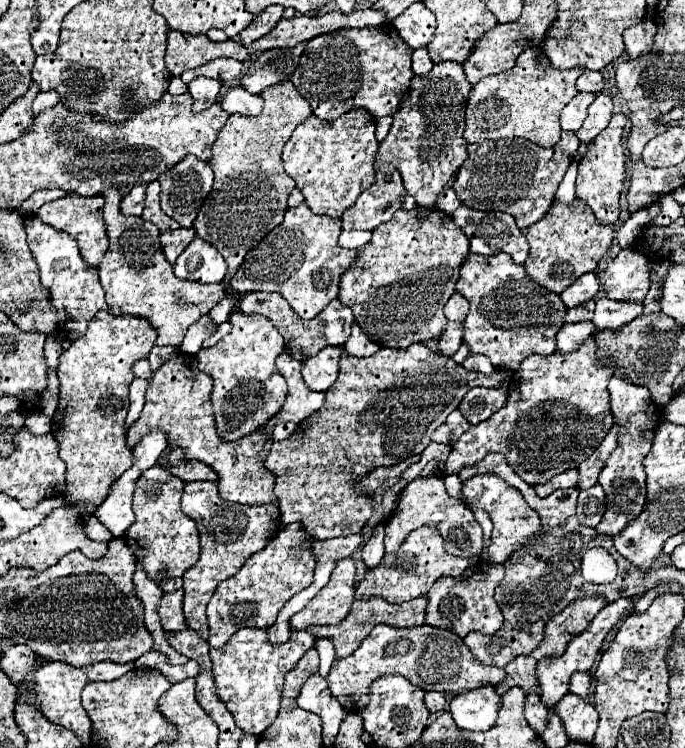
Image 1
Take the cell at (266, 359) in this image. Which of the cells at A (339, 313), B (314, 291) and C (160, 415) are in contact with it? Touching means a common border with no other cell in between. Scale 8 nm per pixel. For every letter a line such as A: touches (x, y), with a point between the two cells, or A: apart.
A: touches (269, 321)
B: apart
C: touches (212, 407)

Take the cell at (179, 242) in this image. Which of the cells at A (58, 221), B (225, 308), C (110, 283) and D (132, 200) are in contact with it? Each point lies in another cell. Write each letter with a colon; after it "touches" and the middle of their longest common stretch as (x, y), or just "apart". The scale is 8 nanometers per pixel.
A: apart
B: apart
C: touches (162, 251)
D: apart

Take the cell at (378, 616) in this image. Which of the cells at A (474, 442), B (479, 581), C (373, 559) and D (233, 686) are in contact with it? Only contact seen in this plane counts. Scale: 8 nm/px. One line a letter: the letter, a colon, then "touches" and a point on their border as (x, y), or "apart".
A: apart
B: touches (425, 609)
C: apart
D: touches (311, 635)

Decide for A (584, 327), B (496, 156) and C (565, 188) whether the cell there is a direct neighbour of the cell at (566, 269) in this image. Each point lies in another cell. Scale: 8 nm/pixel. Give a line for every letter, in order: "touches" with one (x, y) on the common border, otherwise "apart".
A: apart
B: touches (541, 218)
C: touches (565, 203)

